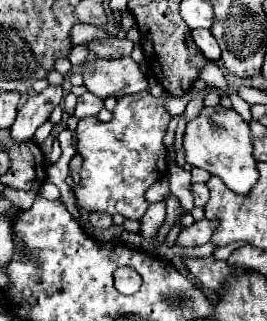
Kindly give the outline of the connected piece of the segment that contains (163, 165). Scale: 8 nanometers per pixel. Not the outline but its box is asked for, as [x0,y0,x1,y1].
[74,90,172,220]

